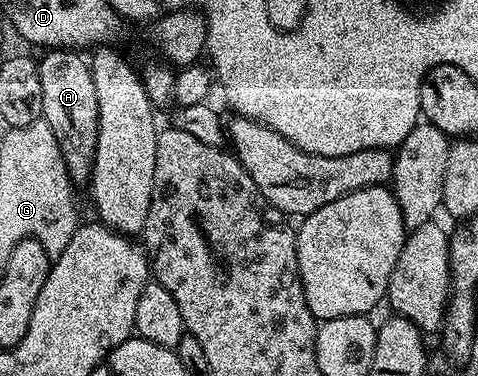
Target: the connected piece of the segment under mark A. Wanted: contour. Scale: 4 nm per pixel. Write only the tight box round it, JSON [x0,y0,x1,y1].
[38,49,99,181]

